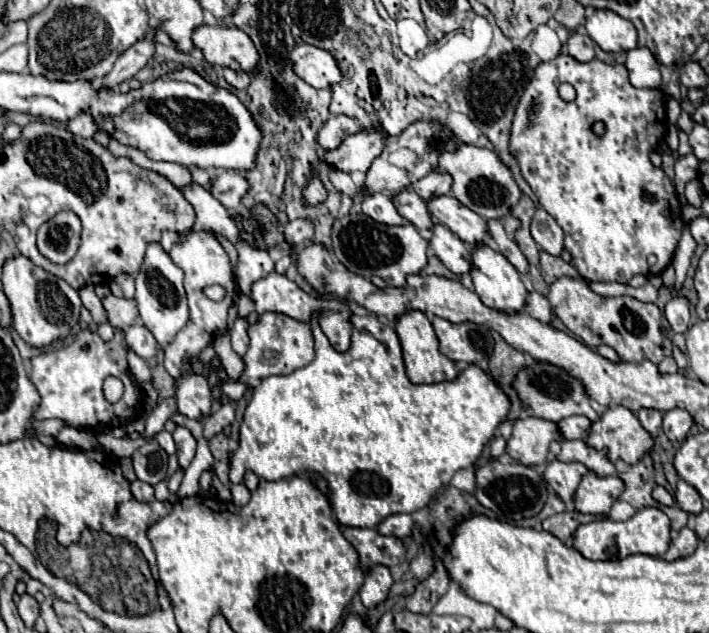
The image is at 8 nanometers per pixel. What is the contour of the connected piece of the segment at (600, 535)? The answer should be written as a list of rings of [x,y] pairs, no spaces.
[[[643,508],[643,510],[637,510],[635,516],[627,522],[595,520],[595,522],[579,526],[575,532],[573,548],[589,560],[617,560],[629,554],[663,556],[669,548],[669,542],[671,542],[669,518],[659,508]]]

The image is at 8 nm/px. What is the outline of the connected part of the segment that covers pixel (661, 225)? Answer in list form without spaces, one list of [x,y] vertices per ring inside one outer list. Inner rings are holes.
[[[559,54],[557,58],[549,60],[549,62],[541,62],[535,68],[535,74],[531,78],[531,82],[527,84],[517,110],[515,110],[515,118],[513,118],[513,126],[511,126],[511,138],[509,138],[509,152],[517,158],[521,174],[525,178],[525,182],[531,186],[531,190],[535,192],[539,204],[557,220],[557,224],[563,228],[565,232],[565,248],[573,254],[573,266],[577,268],[577,272],[591,280],[591,282],[629,282],[633,276],[643,274],[643,276],[655,276],[659,272],[663,272],[675,254],[675,248],[681,240],[681,232],[683,232],[683,216],[681,216],[681,202],[677,198],[675,186],[673,182],[665,176],[665,172],[661,168],[655,168],[649,160],[649,154],[653,150],[657,150],[667,134],[667,112],[665,112],[665,94],[661,88],[635,88],[629,82],[627,76],[627,68],[625,64],[605,64],[597,58],[593,58],[591,62],[579,62],[569,54]],[[569,82],[575,90],[577,90],[577,98],[573,102],[565,102],[557,88],[559,84]],[[595,122],[603,122],[605,124],[605,132],[603,134],[595,134],[593,132],[593,124]]]

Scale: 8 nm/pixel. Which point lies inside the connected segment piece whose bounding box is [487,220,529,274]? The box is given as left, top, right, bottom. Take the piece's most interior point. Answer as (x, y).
(508, 248)

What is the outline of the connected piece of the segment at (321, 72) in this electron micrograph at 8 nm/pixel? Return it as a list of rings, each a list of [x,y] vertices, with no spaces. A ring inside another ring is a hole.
[[[297,44],[289,58],[293,62],[293,72],[313,88],[329,88],[341,80],[335,58],[311,44]]]

